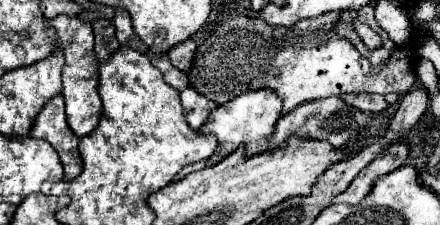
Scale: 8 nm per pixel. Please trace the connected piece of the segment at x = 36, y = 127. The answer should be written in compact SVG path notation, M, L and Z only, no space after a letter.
M58 94L50 98L34 118L30 128L32 138L42 138L54 146L64 166L64 178L72 180L82 172L82 158L78 152L78 136L70 130L64 114L64 98Z

